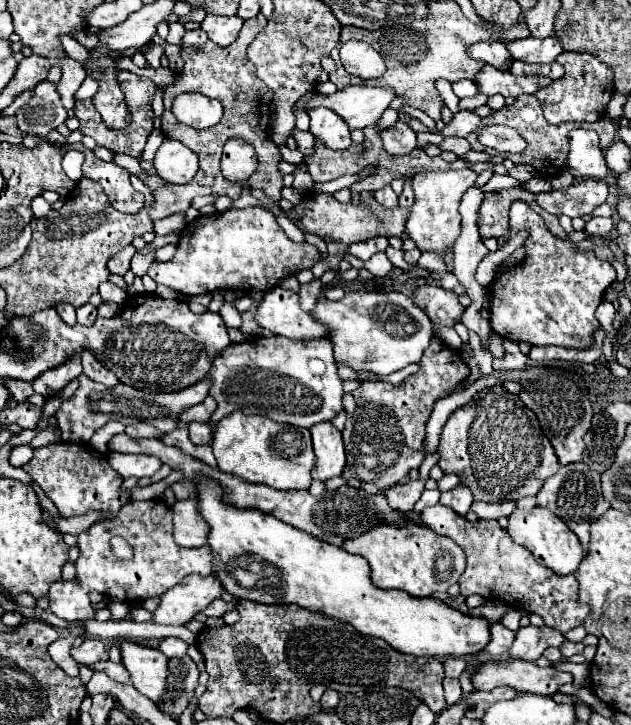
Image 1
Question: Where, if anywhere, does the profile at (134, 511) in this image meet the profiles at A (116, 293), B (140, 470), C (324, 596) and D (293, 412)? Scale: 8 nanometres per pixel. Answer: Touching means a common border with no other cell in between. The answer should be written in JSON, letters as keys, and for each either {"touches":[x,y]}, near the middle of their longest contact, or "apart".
{"A":"apart","B":"apart","C":{"touches":[211,558]},"D":"apart"}

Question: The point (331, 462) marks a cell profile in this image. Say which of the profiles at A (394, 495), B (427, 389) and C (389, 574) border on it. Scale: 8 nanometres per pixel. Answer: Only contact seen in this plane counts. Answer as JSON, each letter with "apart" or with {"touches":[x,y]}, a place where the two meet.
{"A":"apart","B":{"touches":[344,452]},"C":"apart"}

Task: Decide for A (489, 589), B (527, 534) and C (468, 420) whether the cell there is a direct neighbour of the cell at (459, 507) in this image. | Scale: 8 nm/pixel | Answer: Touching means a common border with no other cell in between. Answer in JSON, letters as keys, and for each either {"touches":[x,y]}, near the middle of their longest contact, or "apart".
{"A":{"touches":[452,509]},"B":"apart","C":{"touches":[469,489]}}

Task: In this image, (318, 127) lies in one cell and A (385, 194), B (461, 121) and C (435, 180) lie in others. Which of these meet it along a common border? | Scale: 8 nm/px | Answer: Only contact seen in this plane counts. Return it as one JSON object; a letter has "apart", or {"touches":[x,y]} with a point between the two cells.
{"A":"apart","B":"apart","C":"apart"}

